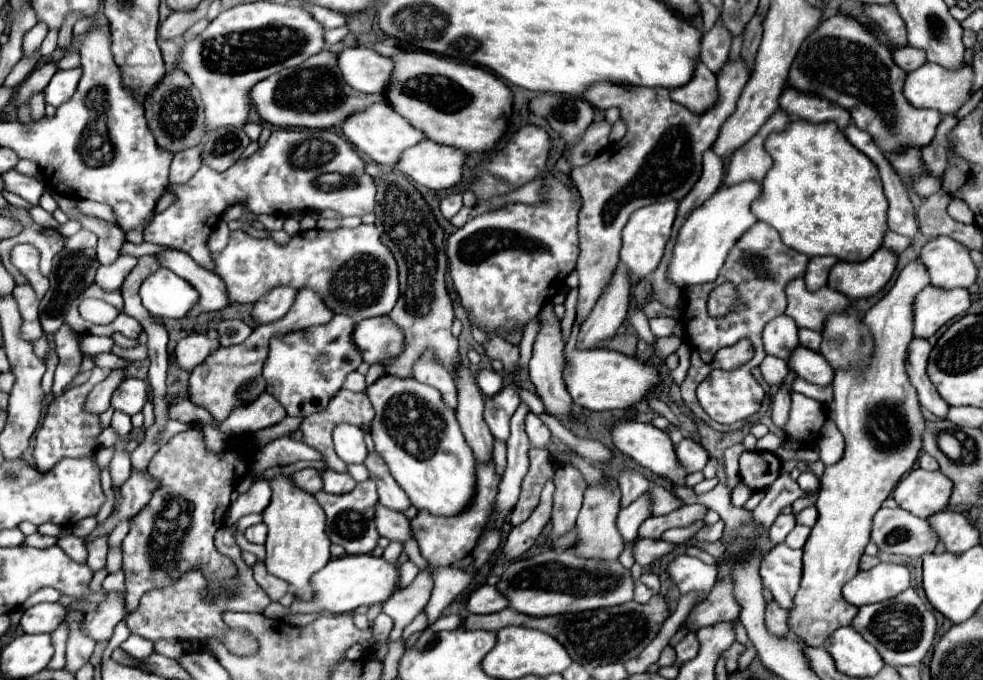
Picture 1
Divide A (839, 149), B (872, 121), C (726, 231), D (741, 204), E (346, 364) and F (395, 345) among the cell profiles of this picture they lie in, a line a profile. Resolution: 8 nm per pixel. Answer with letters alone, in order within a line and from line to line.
A
B
C D
E
F

